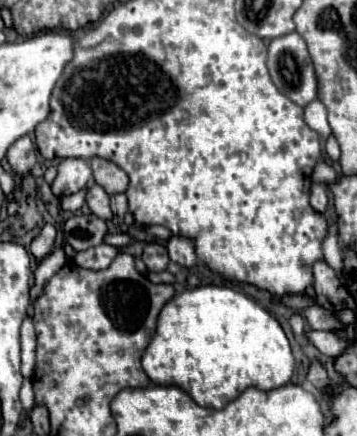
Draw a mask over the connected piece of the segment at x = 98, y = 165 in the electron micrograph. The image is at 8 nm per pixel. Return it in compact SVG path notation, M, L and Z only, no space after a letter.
M94 157L92 159L92 173L94 173L94 181L100 187L104 187L104 191L108 195L122 193L128 187L128 175L126 175L126 171L122 171L116 163L112 163L108 159Z

